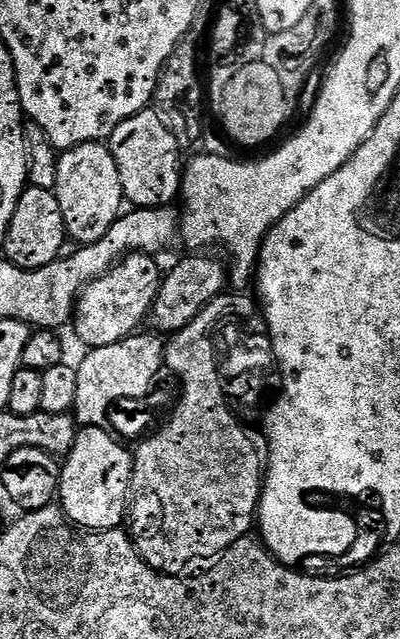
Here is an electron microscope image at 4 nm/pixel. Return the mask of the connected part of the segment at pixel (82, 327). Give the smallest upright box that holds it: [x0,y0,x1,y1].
[72,253,163,349]

